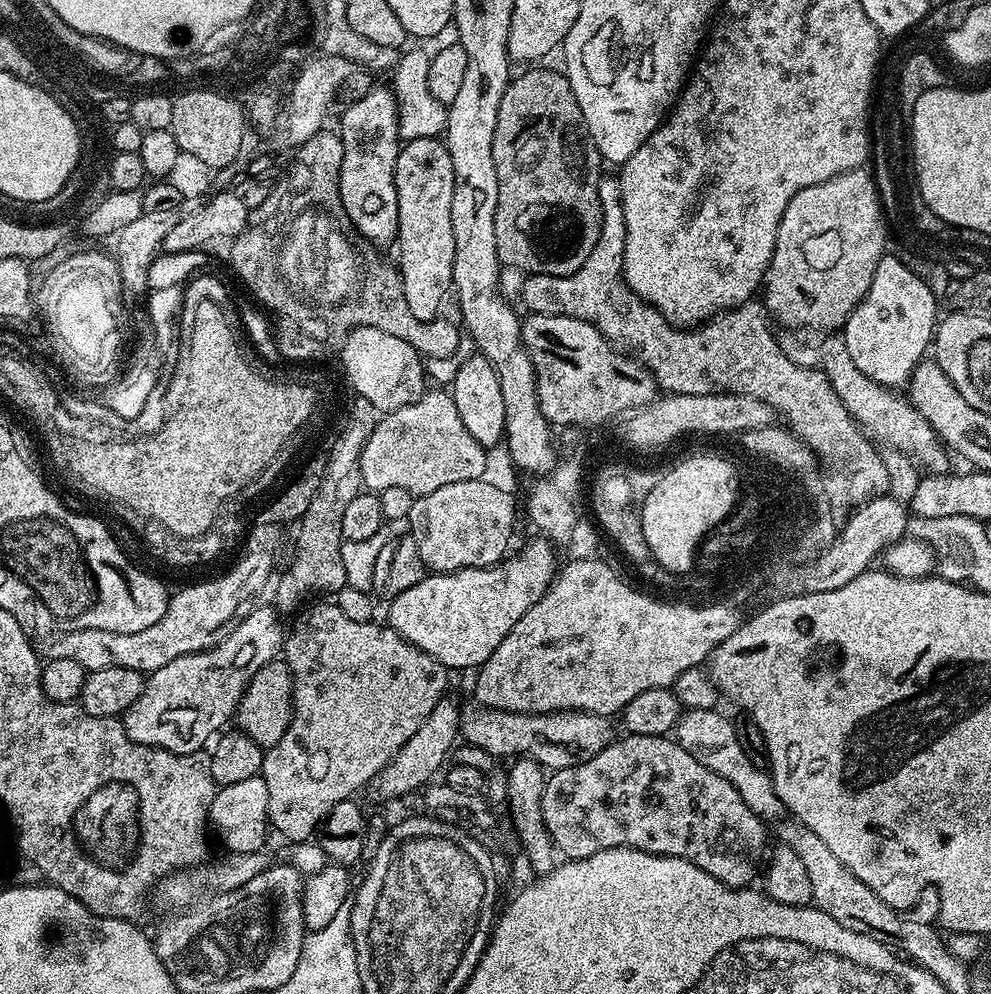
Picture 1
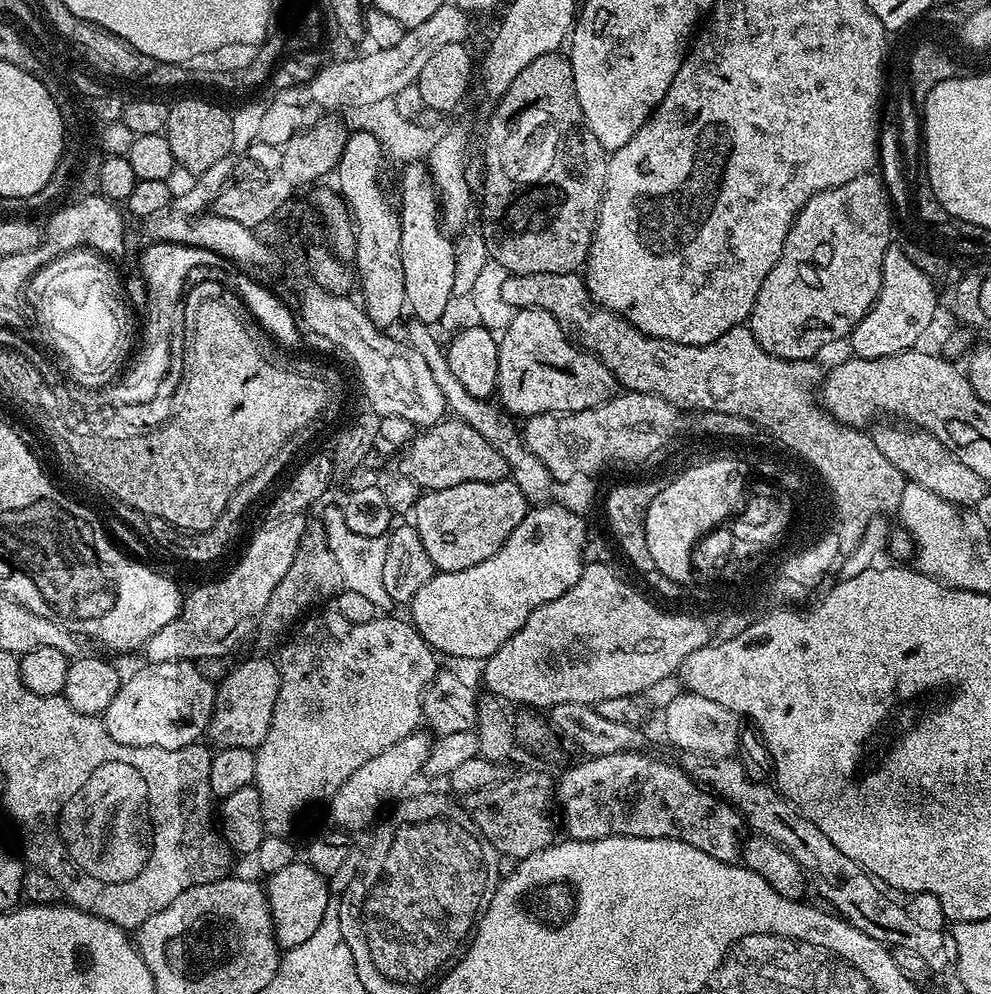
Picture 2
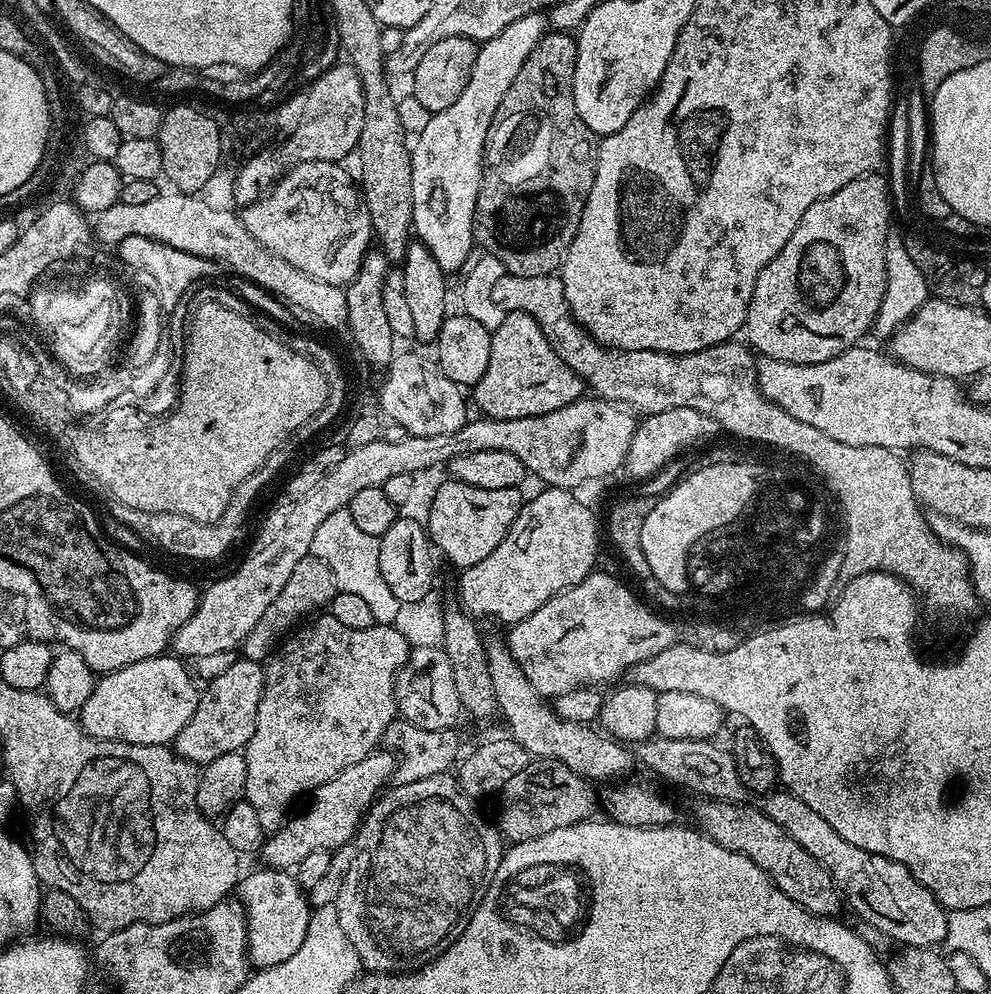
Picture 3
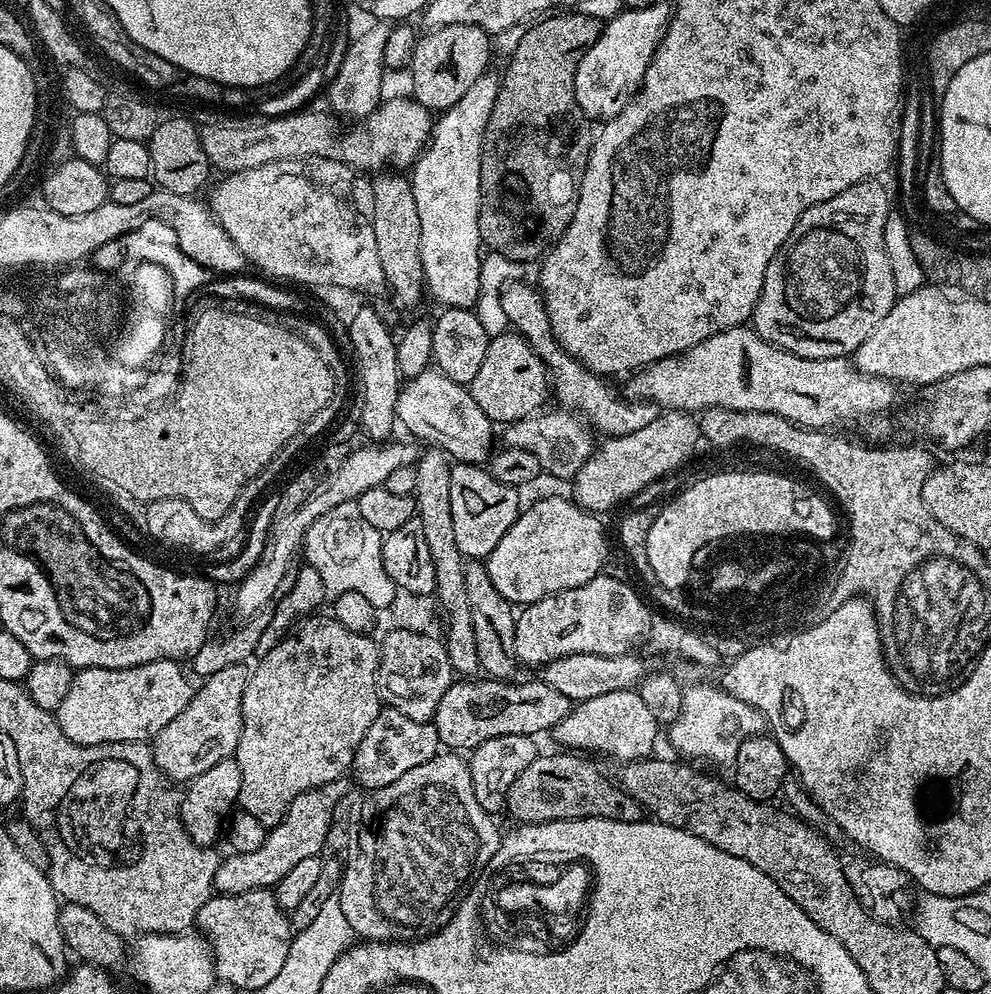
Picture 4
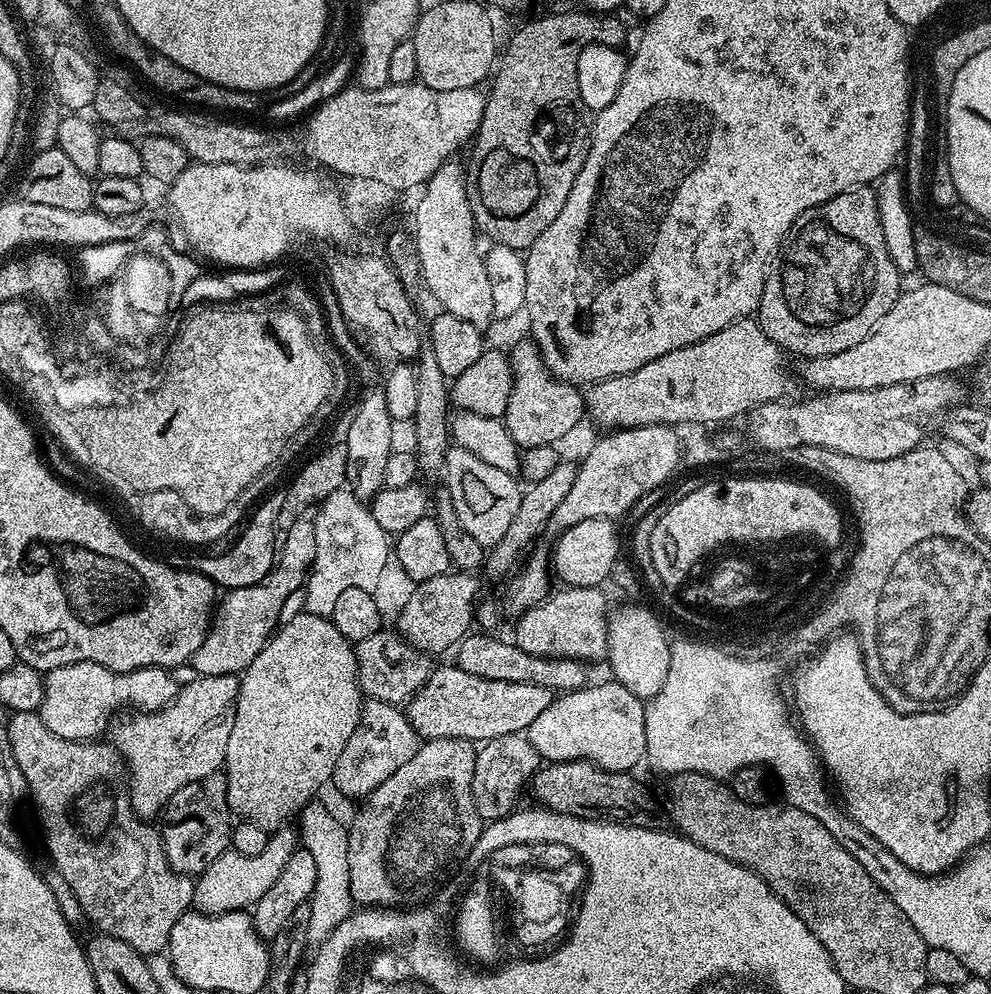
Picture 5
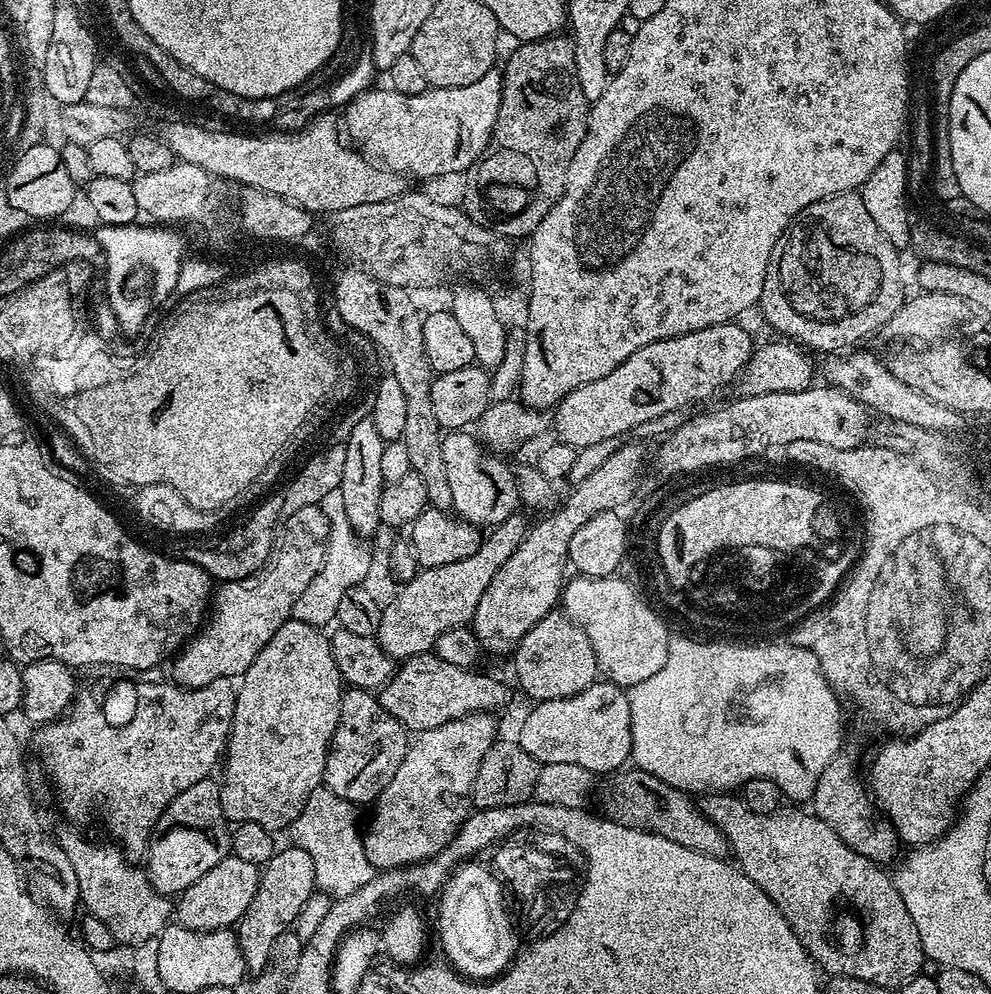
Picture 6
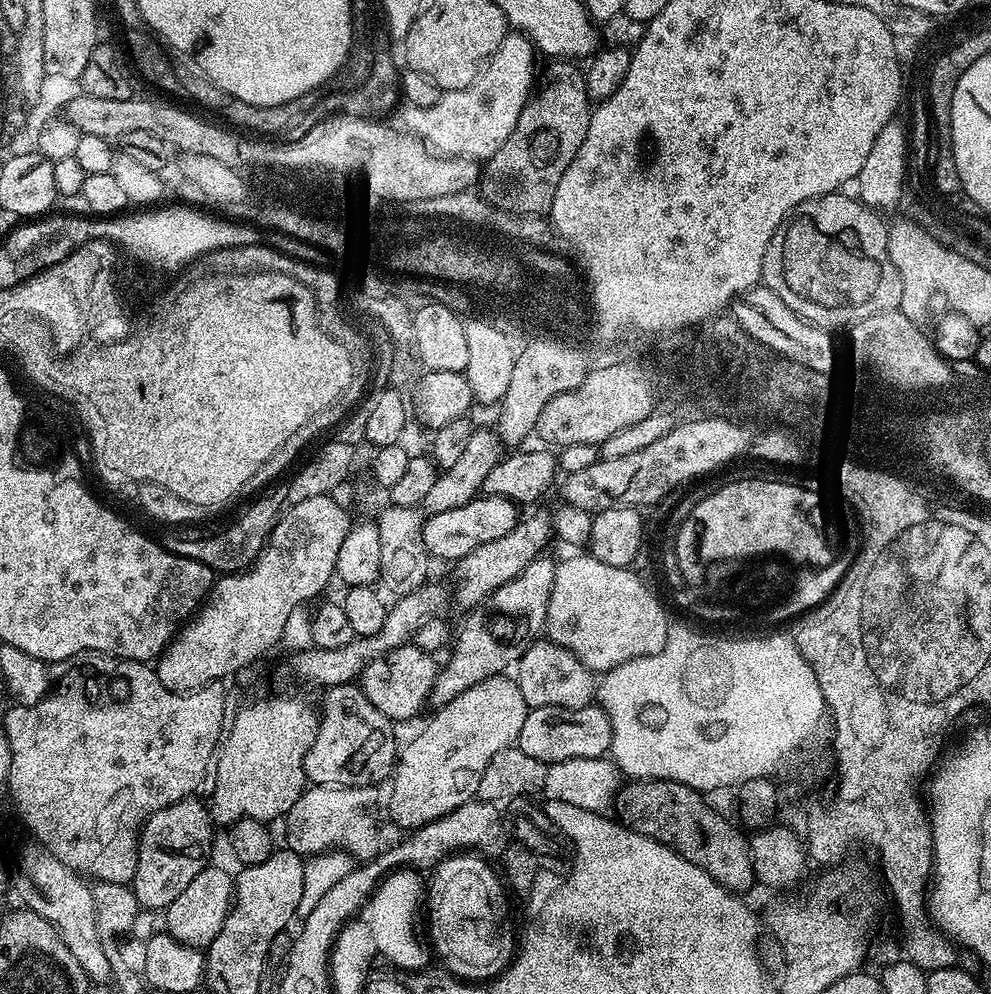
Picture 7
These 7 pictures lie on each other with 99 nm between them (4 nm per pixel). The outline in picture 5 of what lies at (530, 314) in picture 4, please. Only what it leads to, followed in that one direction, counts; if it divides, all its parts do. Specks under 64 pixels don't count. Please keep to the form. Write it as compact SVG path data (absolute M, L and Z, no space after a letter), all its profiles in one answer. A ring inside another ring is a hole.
M531 338L518 341L512 349L507 349L506 355L512 367L512 389L502 419L510 438L521 450L543 444L555 445L556 440L575 430L580 419L585 419L581 389L548 371L536 341Z

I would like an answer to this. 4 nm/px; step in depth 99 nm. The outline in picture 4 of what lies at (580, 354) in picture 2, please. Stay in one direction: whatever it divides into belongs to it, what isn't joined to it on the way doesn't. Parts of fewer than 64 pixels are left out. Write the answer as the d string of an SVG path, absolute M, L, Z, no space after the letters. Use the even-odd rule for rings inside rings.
M507 330L489 339L486 358L478 369L478 375L474 377L470 391L486 418L497 425L507 426L515 420L535 416L547 405L544 403L550 400L548 368L542 358L534 354L526 338L522 338L515 330Z

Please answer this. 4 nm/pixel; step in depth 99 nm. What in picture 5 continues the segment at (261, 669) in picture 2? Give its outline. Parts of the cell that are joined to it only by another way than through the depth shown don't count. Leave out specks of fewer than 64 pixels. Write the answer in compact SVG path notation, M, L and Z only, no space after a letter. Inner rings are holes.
M196 676L177 691L176 699L165 708L137 715L137 720L122 725L110 737L126 765L132 809L141 820L159 817L168 799L178 794L182 786L190 786L190 782L223 769L239 689L236 676Z

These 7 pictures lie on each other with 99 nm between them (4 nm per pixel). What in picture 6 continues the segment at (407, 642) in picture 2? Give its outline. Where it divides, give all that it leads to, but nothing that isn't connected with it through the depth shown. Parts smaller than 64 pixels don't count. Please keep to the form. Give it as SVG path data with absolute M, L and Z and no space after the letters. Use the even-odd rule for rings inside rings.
M290 619L278 626L278 634L262 646L258 658L244 672L236 689L232 729L222 760L224 777L219 777L220 805L229 822L258 822L273 830L287 829L298 818L306 798L321 787L328 749L340 717L340 703L346 691L342 673L334 662L332 642L323 631L306 622Z

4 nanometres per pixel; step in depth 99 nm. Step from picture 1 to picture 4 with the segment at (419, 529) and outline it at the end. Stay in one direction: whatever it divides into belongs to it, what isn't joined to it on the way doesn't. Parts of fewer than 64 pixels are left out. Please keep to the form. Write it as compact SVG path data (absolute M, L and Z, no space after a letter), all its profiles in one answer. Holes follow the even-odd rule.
M479 464L451 465L450 509L454 520L455 541L464 558L487 558L502 542L502 534L514 526L522 511L520 496L515 487L498 482L487 467Z

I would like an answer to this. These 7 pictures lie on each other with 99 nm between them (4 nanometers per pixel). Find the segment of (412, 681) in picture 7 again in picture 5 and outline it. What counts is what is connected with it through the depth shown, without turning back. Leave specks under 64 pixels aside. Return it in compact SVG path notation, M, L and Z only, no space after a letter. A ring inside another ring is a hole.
M448 662L433 667L428 681L407 701L406 715L421 741L438 738L462 738L487 742L506 734L527 733L530 722L550 706L554 693L548 688L526 682L494 682L466 674L466 670Z

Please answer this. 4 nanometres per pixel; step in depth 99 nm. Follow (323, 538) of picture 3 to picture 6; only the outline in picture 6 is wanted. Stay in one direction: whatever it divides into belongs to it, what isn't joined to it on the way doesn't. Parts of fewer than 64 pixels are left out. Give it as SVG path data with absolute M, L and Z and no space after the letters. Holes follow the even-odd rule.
M340 491L326 494L322 507L328 515L328 545L322 562L322 570L314 574L310 586L306 586L304 593L298 597L298 602L294 602L292 619L324 630L327 629L328 623L331 625L335 621L338 602L342 602L342 594L346 594L346 590L360 586L366 578L373 549L366 543L365 537L359 536L354 526L350 526L342 506Z

